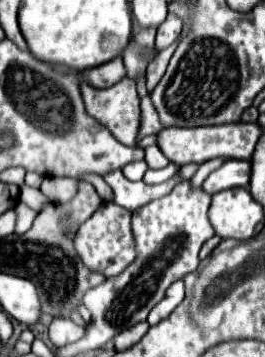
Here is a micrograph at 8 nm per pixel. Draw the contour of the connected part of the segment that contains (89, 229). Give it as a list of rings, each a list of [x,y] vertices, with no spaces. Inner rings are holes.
[[[103,203],[91,215],[91,219],[87,219],[79,227],[75,235],[75,249],[77,249],[77,255],[83,259],[83,263],[91,271],[99,271],[105,277],[119,275],[135,259],[135,245],[133,245],[133,233],[131,233],[131,211],[115,203]]]

